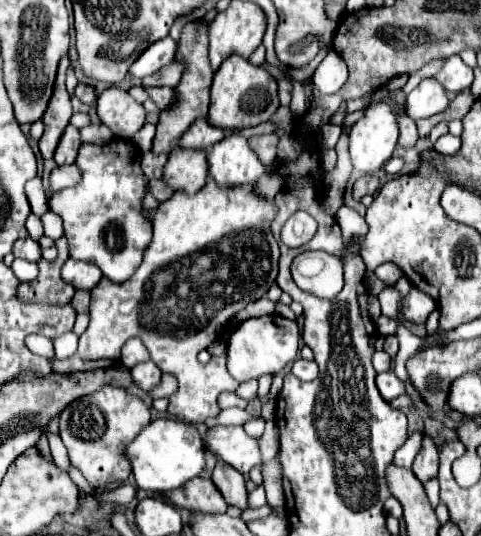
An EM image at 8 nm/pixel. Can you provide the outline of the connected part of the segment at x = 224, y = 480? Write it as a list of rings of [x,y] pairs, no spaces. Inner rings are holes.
[[[217,460],[217,466],[211,474],[211,480],[217,486],[217,490],[223,494],[223,498],[229,506],[237,506],[241,510],[245,510],[249,506],[245,480],[237,470],[231,470],[231,466]]]

